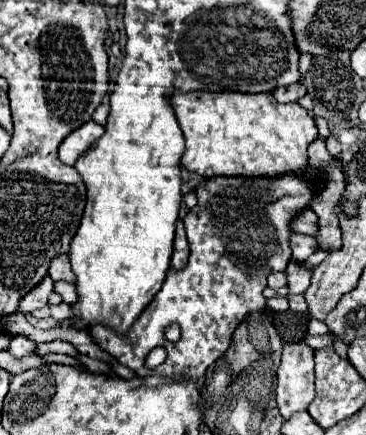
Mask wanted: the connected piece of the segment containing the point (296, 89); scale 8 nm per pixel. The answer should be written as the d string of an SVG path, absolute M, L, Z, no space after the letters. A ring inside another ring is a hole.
M301 82L291 84L291 86L285 86L285 88L277 88L277 90L273 90L275 100L277 100L277 102L281 102L281 104L297 102L297 100L299 100L301 96L305 96L305 94L307 94L307 90L305 90L305 86L303 86Z

